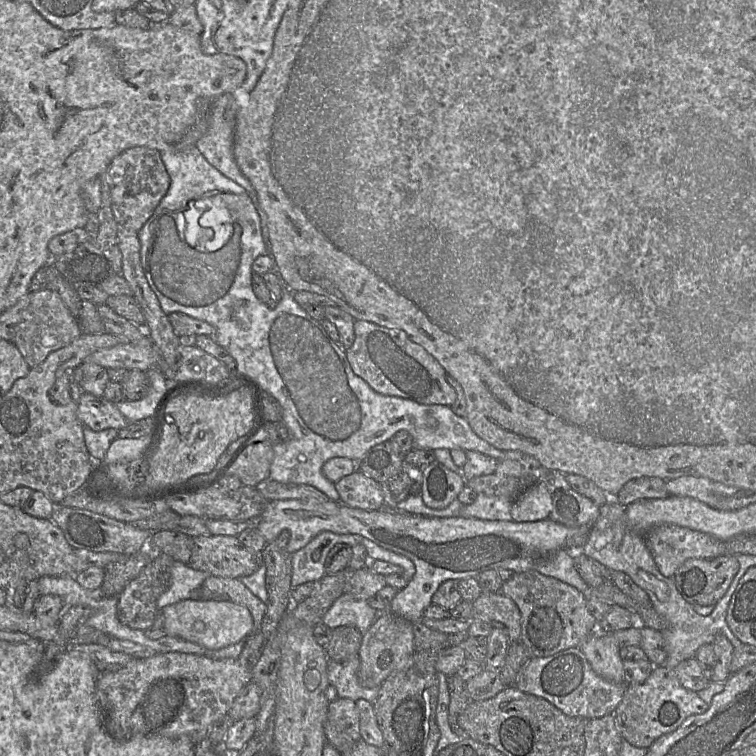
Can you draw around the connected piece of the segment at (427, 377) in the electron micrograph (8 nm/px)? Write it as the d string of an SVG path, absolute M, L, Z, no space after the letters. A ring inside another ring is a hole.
M355 320L354 331L354 343L345 350L347 359L353 372L365 380L375 392L385 396L409 399L422 405L444 405L451 407L456 402L457 394L447 382L445 369L422 346L411 341L403 331L389 329L364 320Z

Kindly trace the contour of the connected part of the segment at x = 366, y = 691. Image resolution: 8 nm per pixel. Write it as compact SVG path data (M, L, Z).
M354 655L346 662L336 662L329 659L327 665L328 680L337 690L339 698L348 698L353 701L359 699L374 703L379 687L364 688L358 682L357 672L360 665L358 655Z

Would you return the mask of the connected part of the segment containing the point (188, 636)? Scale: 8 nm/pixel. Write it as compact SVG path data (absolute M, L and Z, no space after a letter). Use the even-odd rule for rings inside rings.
M187 599L161 610L166 635L194 642L207 649L218 650L248 637L253 627L249 609L231 601Z

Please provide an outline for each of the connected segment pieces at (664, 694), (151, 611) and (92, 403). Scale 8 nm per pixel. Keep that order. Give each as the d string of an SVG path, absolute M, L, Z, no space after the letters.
M655 666L650 676L643 683L626 686L623 699L614 711L615 725L621 737L637 748L649 748L662 735L675 731L687 717L702 714L709 707L698 696L697 692L686 689L680 684L673 669L663 666Z
M154 551L153 559L119 595L117 616L132 628L147 630L159 614L157 602L170 585L174 560L167 554Z
M89 393L81 395L77 404L77 417L84 427L96 432L109 428L120 430L129 423L116 404Z

